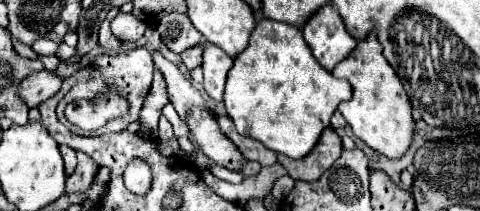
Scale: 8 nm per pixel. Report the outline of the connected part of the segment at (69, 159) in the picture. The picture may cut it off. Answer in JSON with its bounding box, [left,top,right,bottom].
[60,145,76,175]

